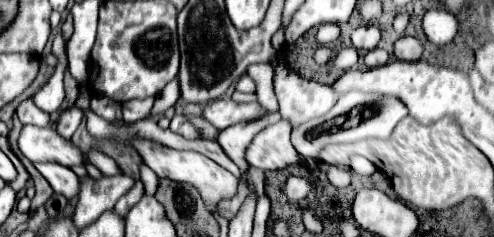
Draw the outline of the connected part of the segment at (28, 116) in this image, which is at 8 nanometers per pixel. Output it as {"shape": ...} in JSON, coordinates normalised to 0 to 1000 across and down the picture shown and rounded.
{"shape":[[[61,414],[36,439],[32,481],[45,523],[69,523],[69,532],[97,532],[101,523],[101,489],[93,473],[77,464],[77,447]]]}

